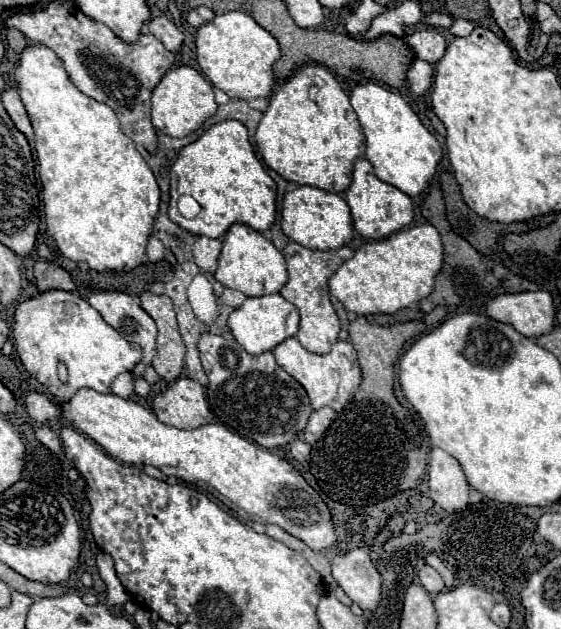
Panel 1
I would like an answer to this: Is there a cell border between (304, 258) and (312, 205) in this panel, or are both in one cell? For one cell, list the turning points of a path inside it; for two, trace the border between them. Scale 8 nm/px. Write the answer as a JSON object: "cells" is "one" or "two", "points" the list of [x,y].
{"cells":"two","points":[[288,240],[299,243],[299,245],[307,247],[307,249],[319,251],[332,251],[351,245]]}

